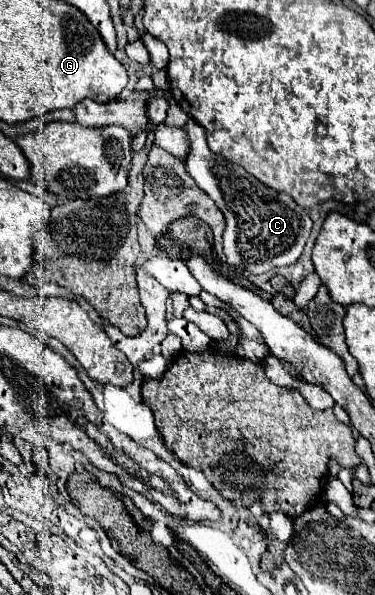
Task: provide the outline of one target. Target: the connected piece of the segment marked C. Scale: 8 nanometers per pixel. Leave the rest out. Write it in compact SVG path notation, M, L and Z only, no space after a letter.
M192 118L184 128L188 130L188 138L192 142L186 158L186 170L224 214L226 228L222 234L222 244L226 262L234 268L246 270L248 274L264 274L274 268L294 264L300 258L312 230L308 210L298 206L288 194L280 194L264 186L254 176L250 182L248 172L242 166L212 154L206 144L206 130Z

